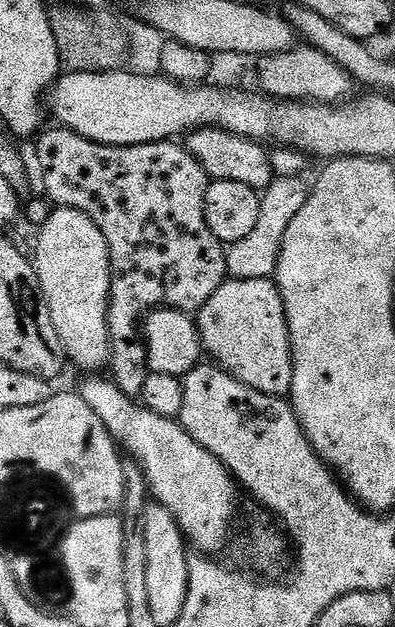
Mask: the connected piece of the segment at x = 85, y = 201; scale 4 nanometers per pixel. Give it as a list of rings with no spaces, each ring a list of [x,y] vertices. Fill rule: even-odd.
[[[44,129],[37,138],[37,143],[39,142],[39,170],[43,173],[42,193],[50,198],[56,207],[64,206],[65,208],[73,208],[77,212],[85,212],[85,216],[89,216],[89,220],[93,220],[93,224],[97,224],[97,228],[101,228],[101,232],[109,244],[111,249],[111,307],[107,309],[107,323],[111,333],[109,370],[115,373],[113,381],[116,386],[121,388],[121,392],[139,396],[143,393],[143,385],[149,373],[147,347],[141,341],[141,323],[144,319],[152,311],[160,308],[181,310],[192,316],[198,315],[199,309],[207,303],[209,296],[213,296],[213,292],[217,292],[217,288],[221,288],[221,284],[228,281],[229,278],[227,252],[224,243],[220,242],[217,236],[213,236],[213,232],[205,220],[205,192],[209,185],[209,179],[205,168],[201,168],[201,164],[188,152],[186,145],[175,140],[150,142],[140,146],[106,146],[105,144],[90,142],[88,138],[72,130],[54,129]]]

